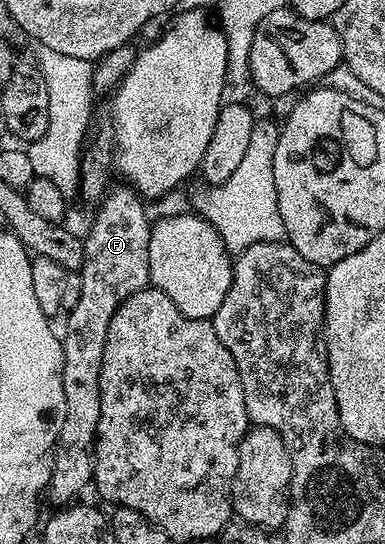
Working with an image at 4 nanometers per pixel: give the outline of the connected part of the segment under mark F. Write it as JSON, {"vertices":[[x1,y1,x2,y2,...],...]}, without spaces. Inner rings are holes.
{"vertices":[[128,184,120,185,100,199,101,207,89,231,83,234,83,262,79,271,83,289,79,304,68,311,66,318,69,319,65,322,65,334,63,330,61,338,65,415,53,449,53,467,47,487,47,498,49,494,54,502,52,505,57,508,70,505,78,499,75,497,81,489,93,481,93,443,97,441,99,422,99,372,111,316,115,316,119,304,123,304,127,296,150,285,147,248,151,217,136,189]]}

